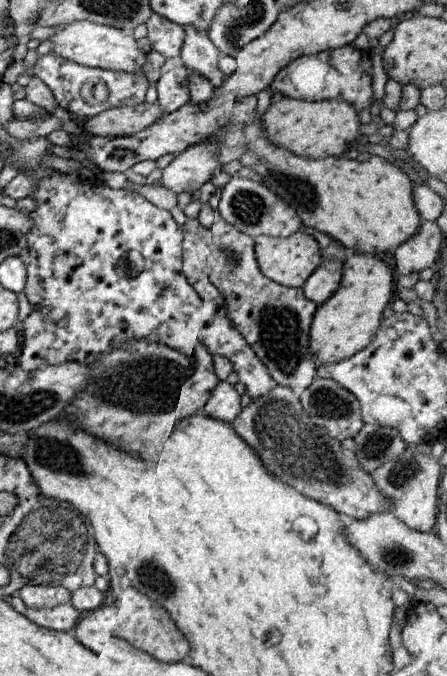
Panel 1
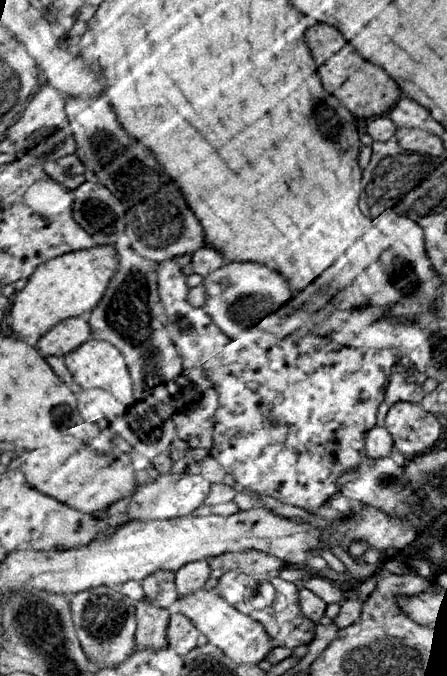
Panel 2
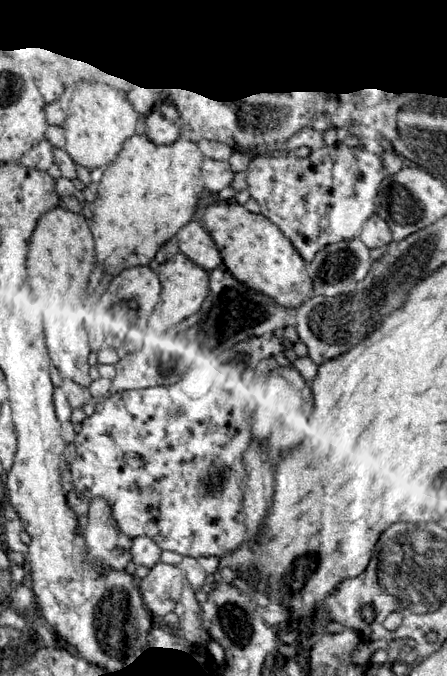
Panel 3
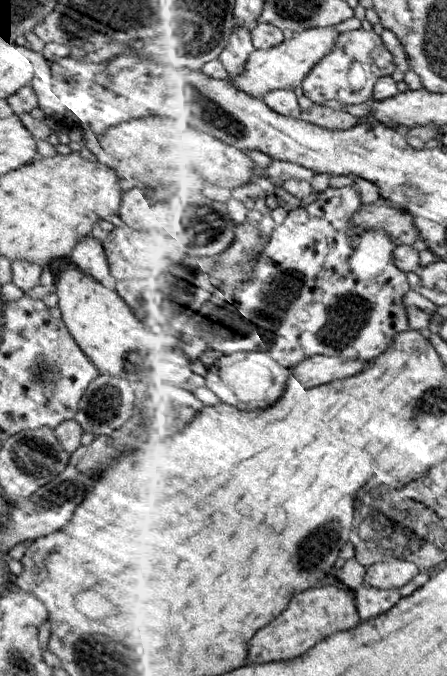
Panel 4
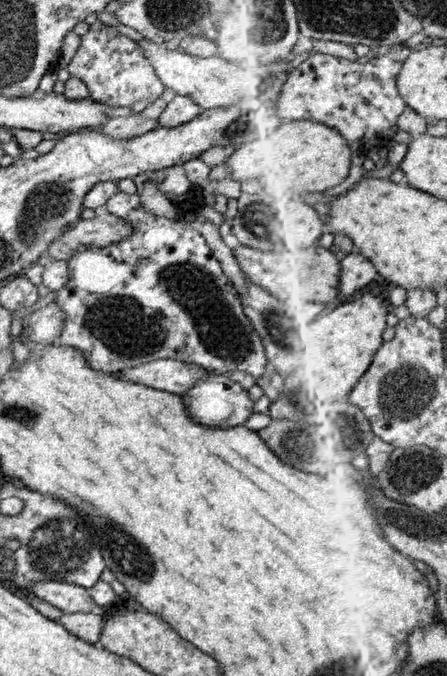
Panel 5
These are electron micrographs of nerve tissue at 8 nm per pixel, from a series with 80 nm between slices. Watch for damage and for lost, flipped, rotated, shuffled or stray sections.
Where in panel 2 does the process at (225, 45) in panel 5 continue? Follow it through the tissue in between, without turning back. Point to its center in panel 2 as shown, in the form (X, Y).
(159, 588)

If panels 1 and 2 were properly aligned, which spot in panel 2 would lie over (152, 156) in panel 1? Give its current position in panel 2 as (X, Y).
(221, 519)

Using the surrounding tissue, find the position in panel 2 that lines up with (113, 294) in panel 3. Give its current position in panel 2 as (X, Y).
(117, 423)

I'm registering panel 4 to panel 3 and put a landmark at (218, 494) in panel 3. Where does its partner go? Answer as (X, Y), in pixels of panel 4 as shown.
(357, 328)

